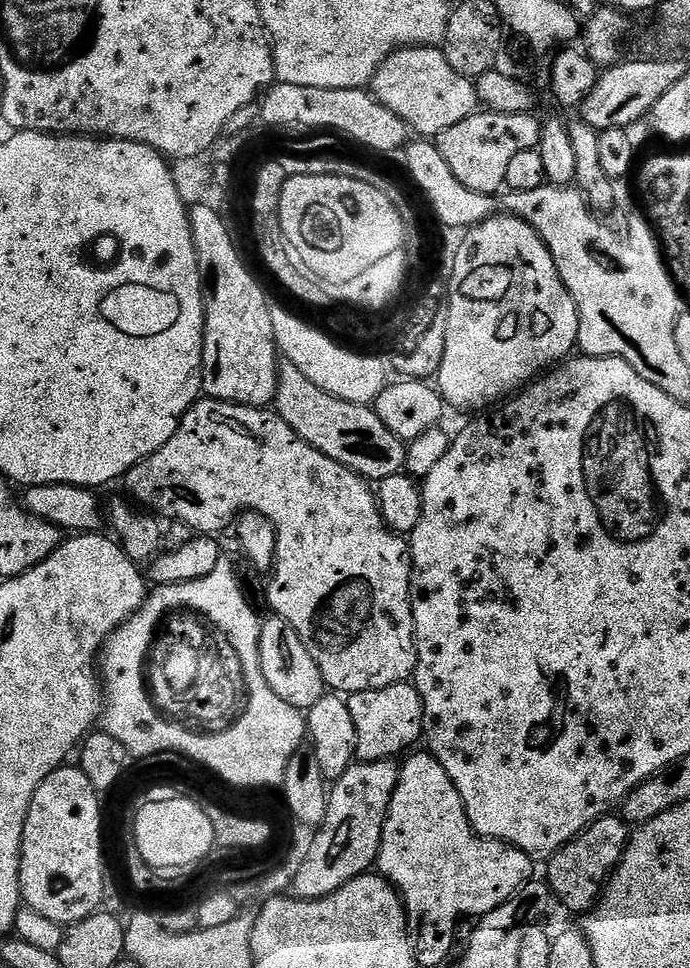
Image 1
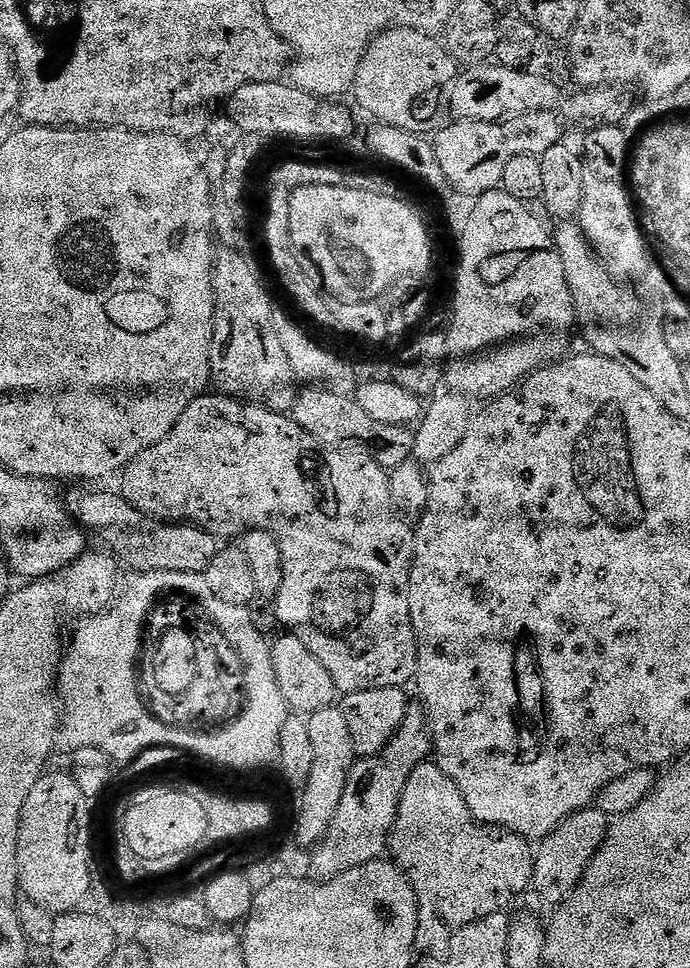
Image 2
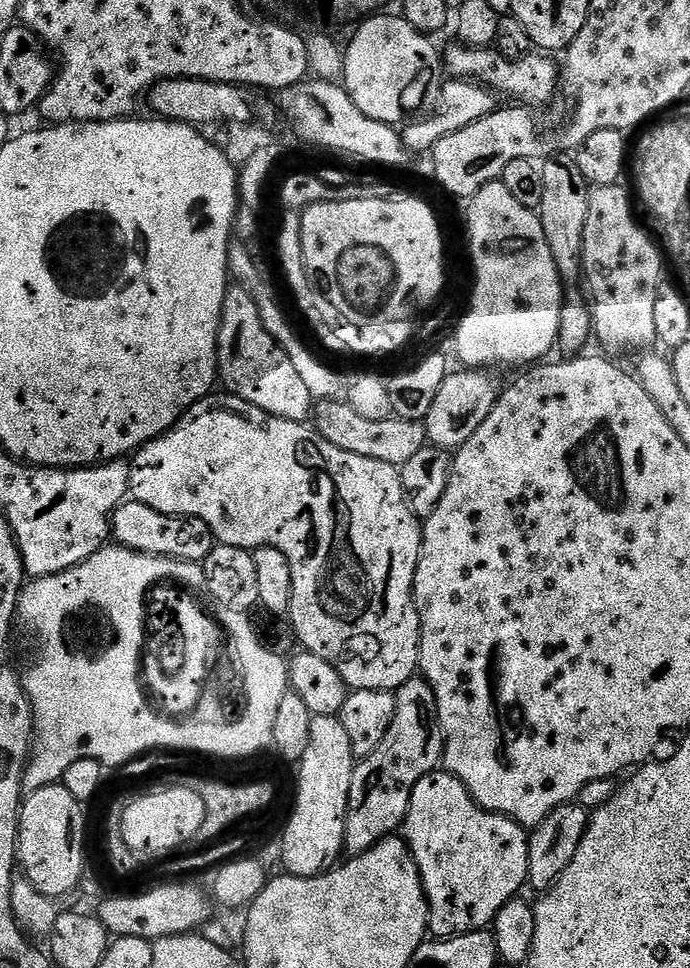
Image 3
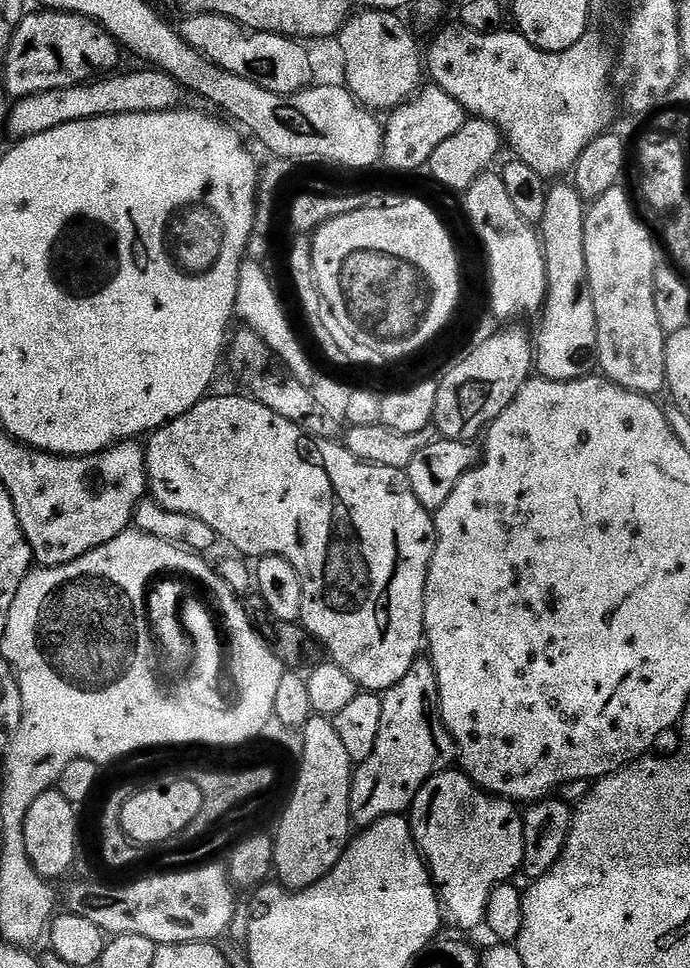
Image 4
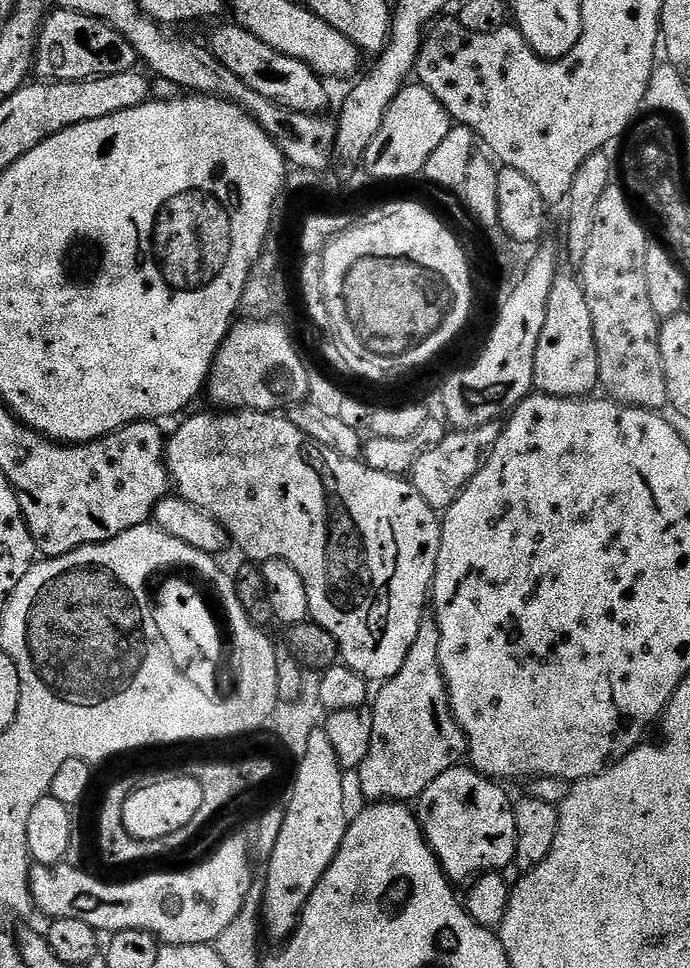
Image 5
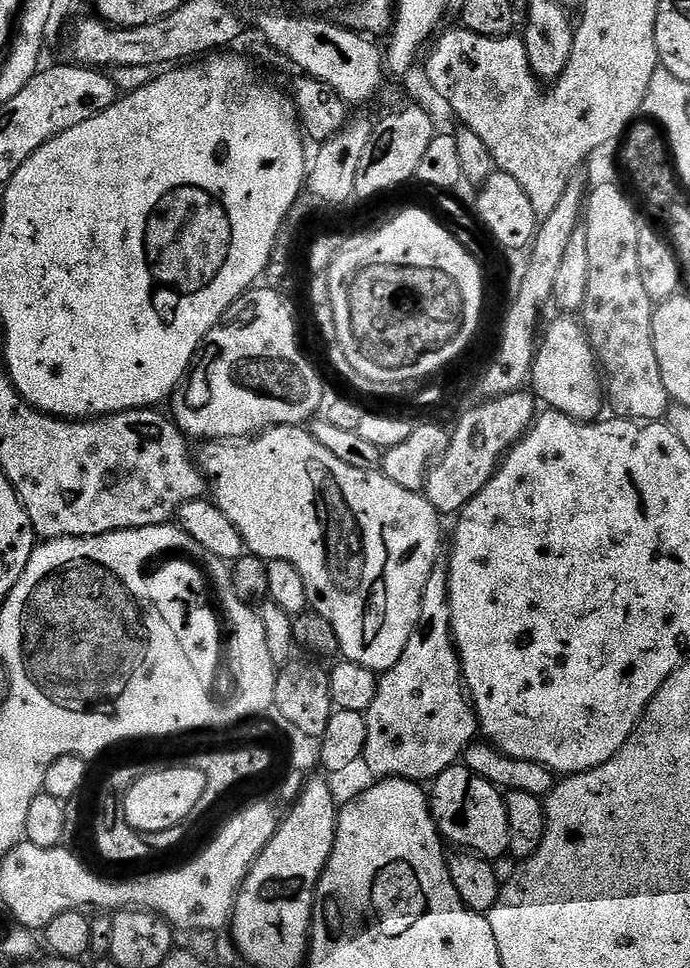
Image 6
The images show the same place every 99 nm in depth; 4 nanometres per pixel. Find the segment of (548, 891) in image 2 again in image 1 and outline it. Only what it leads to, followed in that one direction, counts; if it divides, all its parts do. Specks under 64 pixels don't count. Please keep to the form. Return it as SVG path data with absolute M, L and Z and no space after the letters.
M609 814L598 818L589 828L576 836L562 850L547 861L546 883L552 890L555 903L572 912L587 914L596 906L613 872L620 865L630 839L629 825L619 815Z

